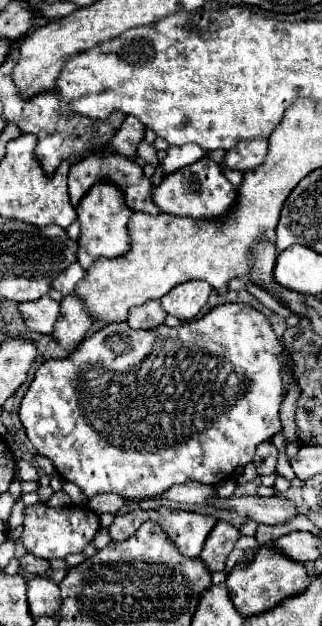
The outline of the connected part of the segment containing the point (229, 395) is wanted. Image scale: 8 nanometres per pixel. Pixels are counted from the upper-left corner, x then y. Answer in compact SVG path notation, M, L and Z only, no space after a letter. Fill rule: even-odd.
M243 303L219 305L219 307L211 309L205 317L191 321L191 323L181 323L179 327L159 325L155 329L135 331L127 323L105 325L95 335L83 339L67 357L47 359L37 369L33 383L29 385L29 389L21 401L19 419L25 427L29 441L35 445L37 453L49 457L53 461L59 477L69 483L75 483L87 499L93 499L95 495L101 495L101 493L117 493L125 501L143 501L143 499L161 497L169 487L183 485L187 481L217 485L217 483L229 479L237 465L245 465L245 463L253 461L257 445L263 441L269 441L277 431L281 431L279 405L281 405L291 381L293 379L287 373L287 363L283 357L283 345L275 337L269 319L261 311L257 311L249 305L243 305Z

